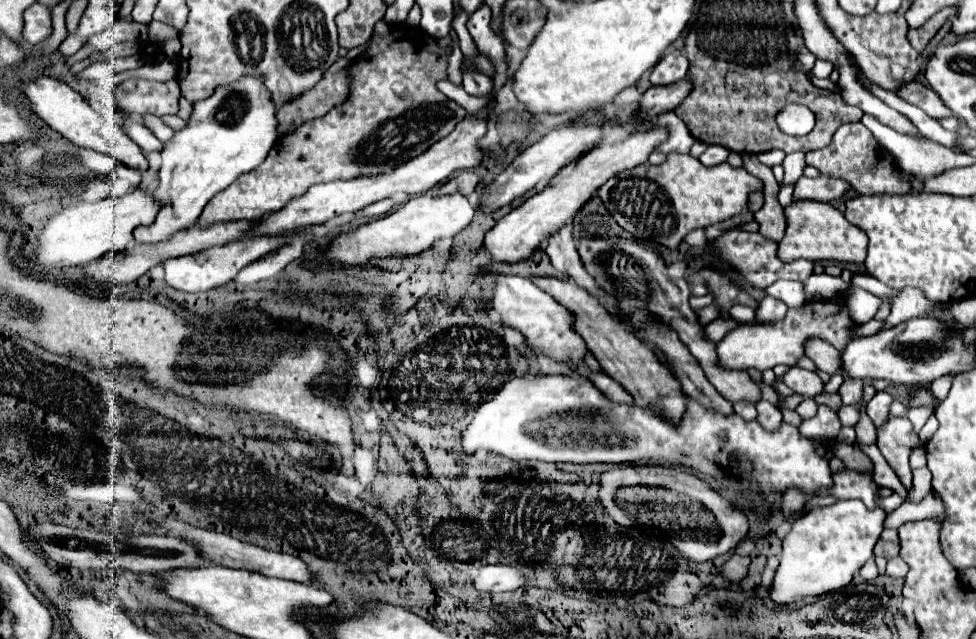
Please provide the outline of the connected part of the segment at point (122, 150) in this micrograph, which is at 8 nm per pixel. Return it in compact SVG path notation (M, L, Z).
M39 77L31 83L27 83L23 87L23 93L27 95L27 101L31 105L31 109L57 133L61 133L65 139L69 139L73 145L81 147L81 149L93 149L99 153L107 153L115 159L119 159L123 165L137 169L137 171L147 171L149 163L145 153L141 151L141 147L131 141L125 131L121 129L121 125L117 123L107 123L105 119L101 119L101 115L97 115L87 101L73 91L69 85L57 81L57 79L49 79L49 77Z

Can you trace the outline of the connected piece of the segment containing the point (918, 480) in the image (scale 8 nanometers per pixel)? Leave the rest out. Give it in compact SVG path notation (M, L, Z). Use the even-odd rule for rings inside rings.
M927 467L915 469L913 471L913 485L911 485L911 493L907 495L907 501L919 503L929 491L931 491L931 471Z

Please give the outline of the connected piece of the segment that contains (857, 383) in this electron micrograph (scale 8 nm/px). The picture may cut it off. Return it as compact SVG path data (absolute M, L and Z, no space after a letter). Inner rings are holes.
M845 379L839 387L839 395L843 405L857 405L863 399L863 381L861 379Z

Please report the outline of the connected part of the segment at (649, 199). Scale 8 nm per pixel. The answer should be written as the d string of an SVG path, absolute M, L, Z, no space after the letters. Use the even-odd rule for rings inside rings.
M669 153L661 165L643 163L611 177L597 193L615 221L635 239L677 249L681 239L693 229L705 229L739 215L747 207L747 197L755 191L763 191L763 181L741 167L735 169L729 163L705 167L691 155Z

